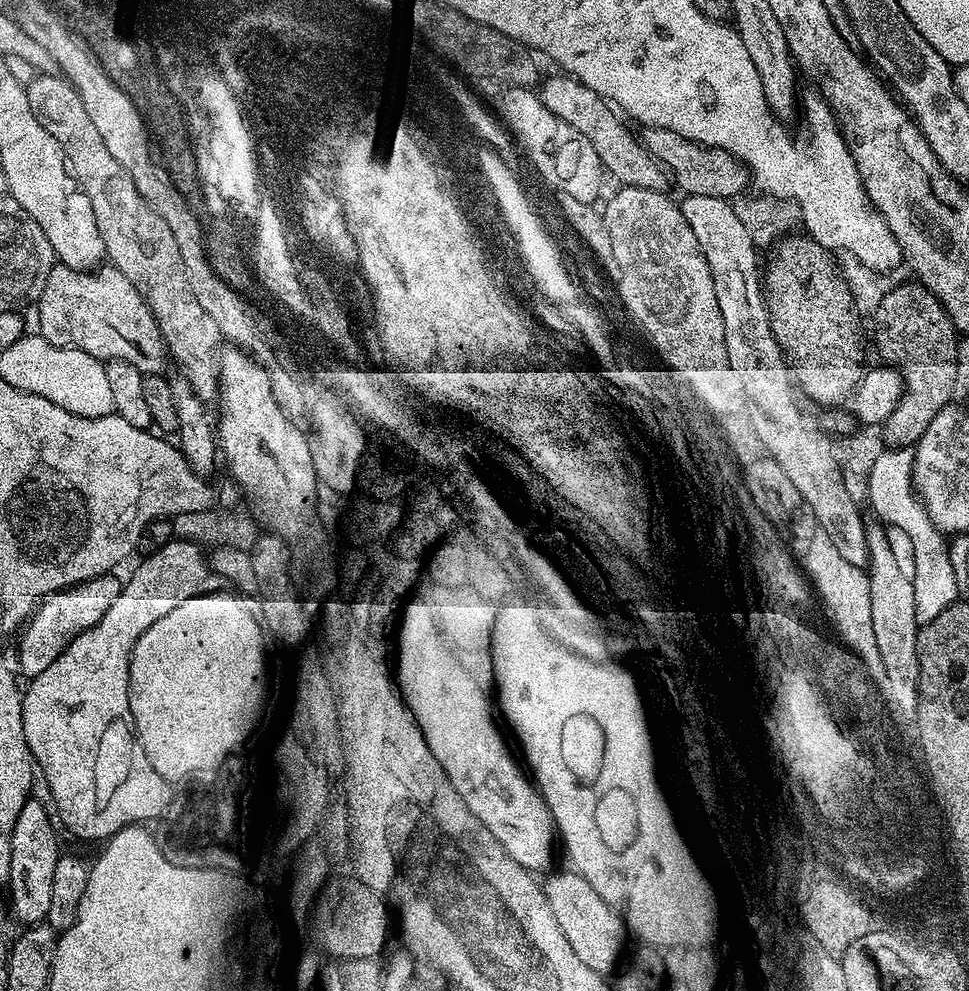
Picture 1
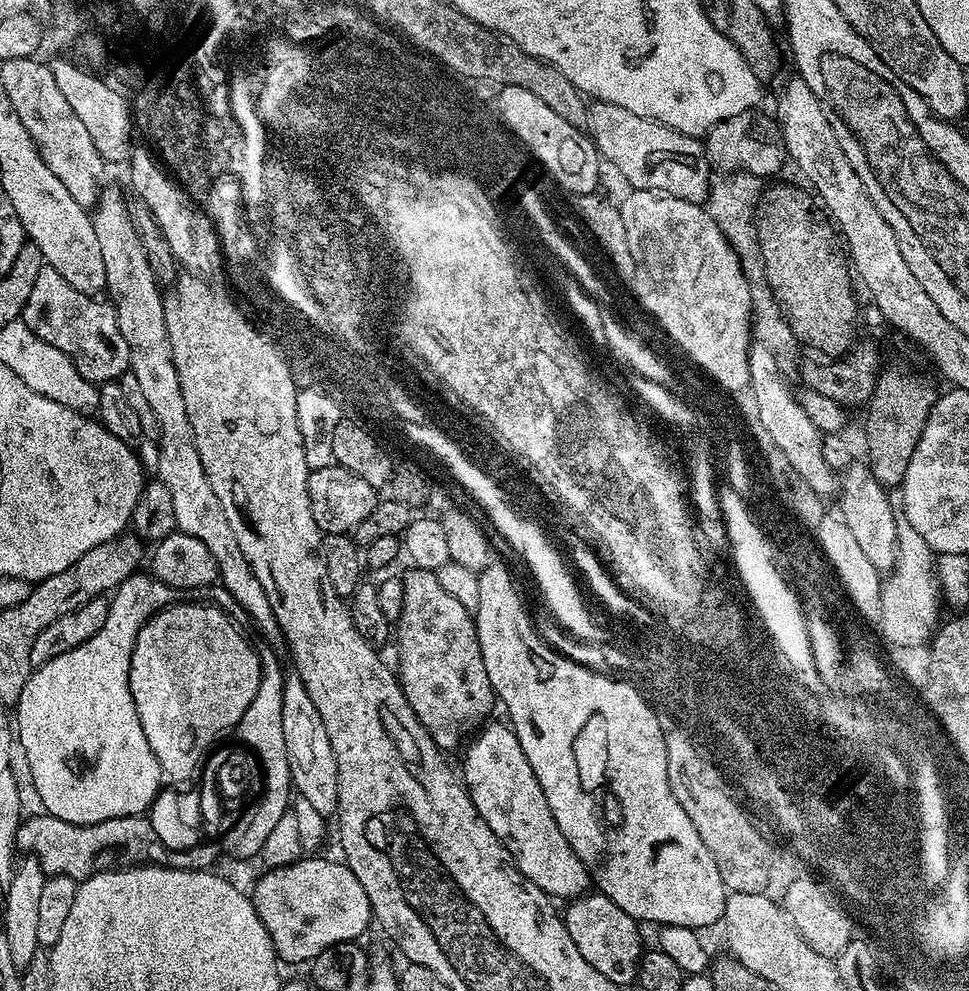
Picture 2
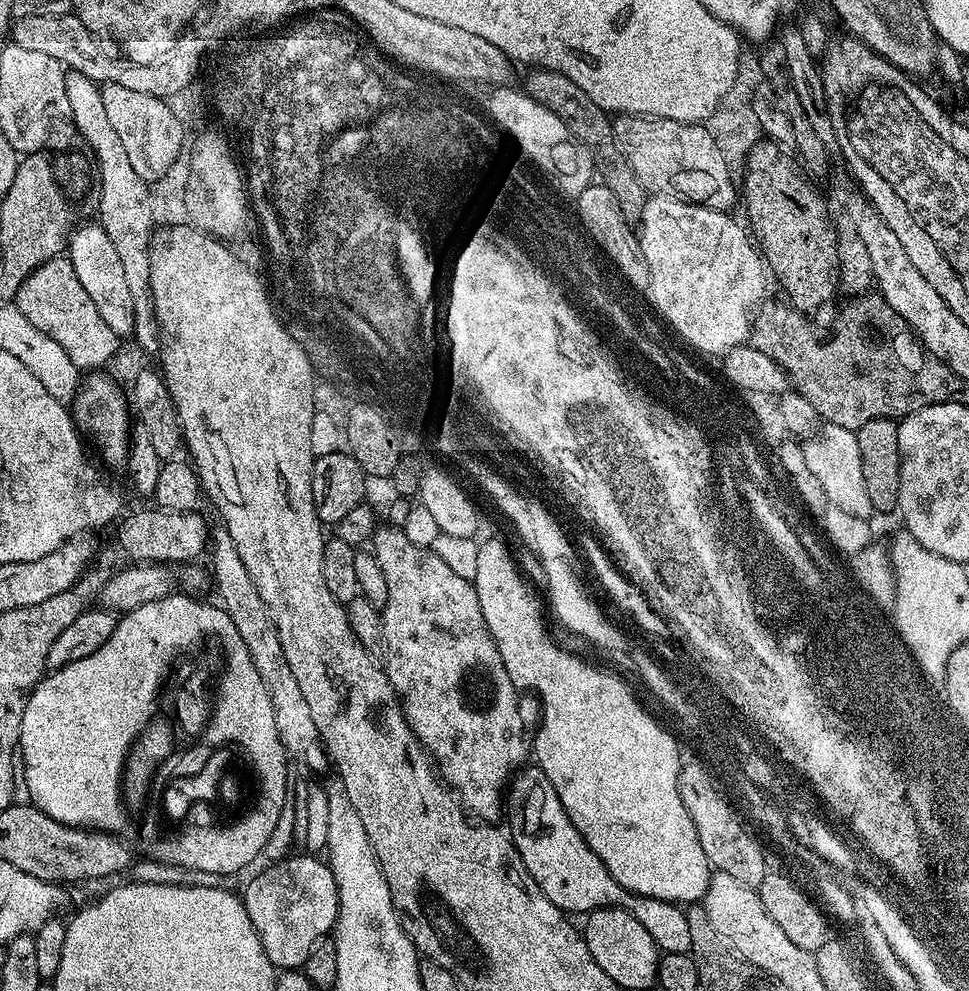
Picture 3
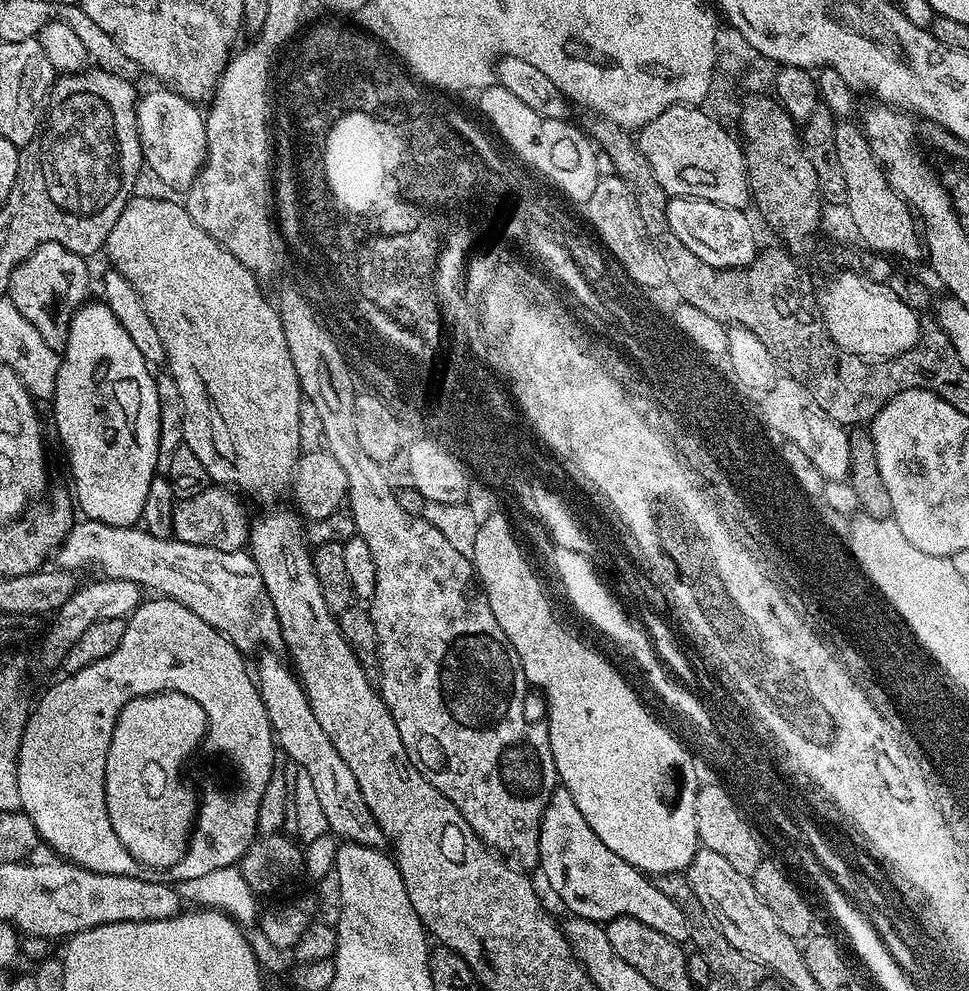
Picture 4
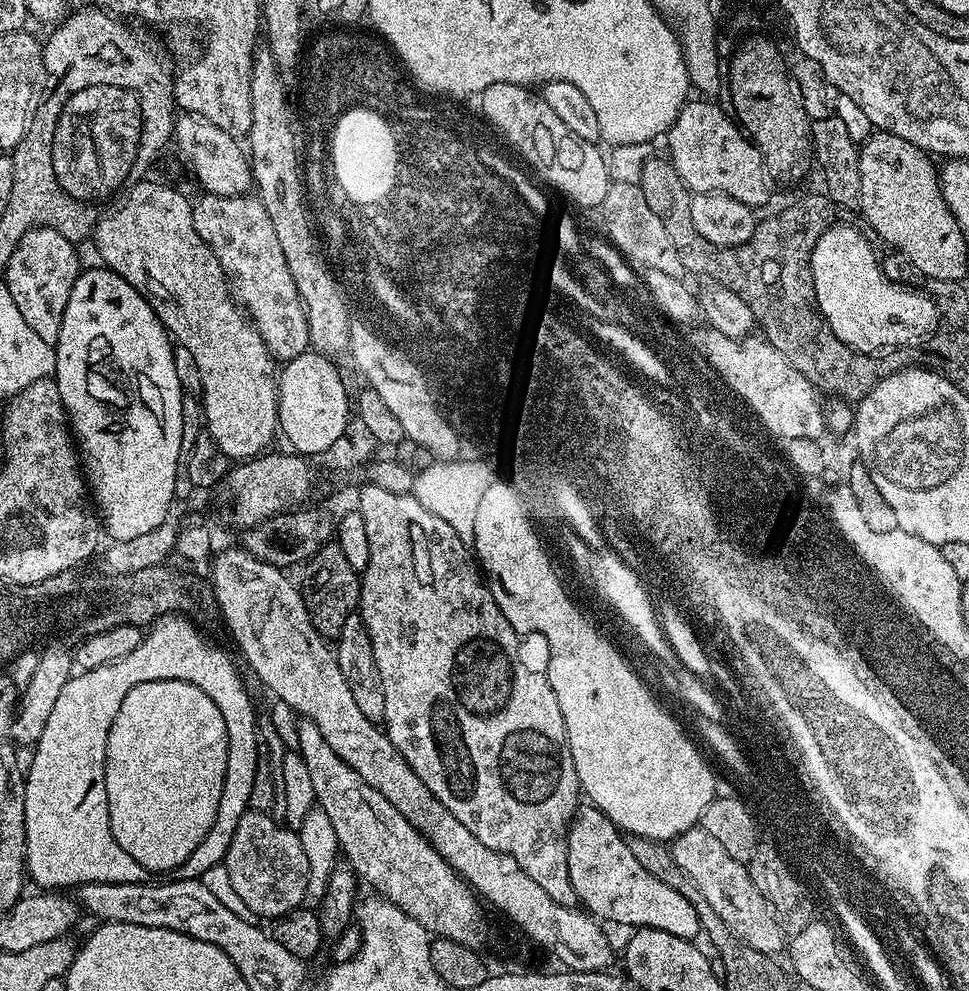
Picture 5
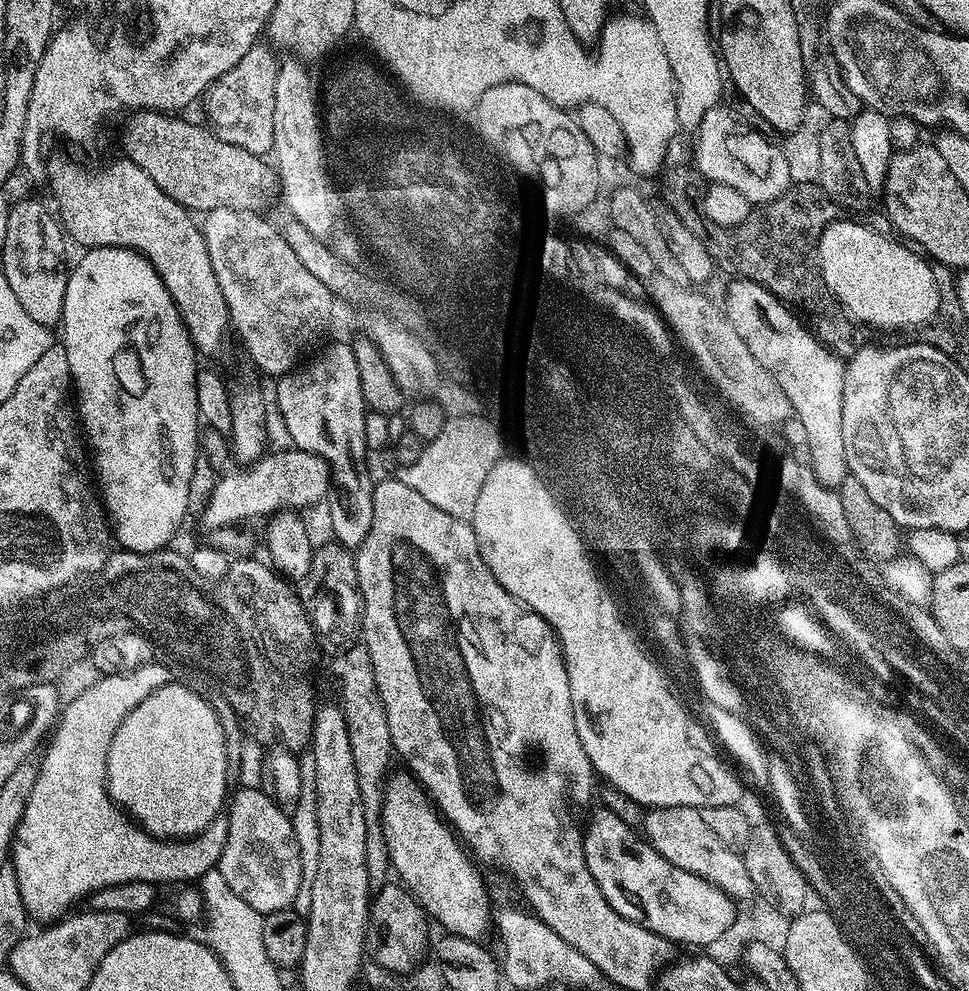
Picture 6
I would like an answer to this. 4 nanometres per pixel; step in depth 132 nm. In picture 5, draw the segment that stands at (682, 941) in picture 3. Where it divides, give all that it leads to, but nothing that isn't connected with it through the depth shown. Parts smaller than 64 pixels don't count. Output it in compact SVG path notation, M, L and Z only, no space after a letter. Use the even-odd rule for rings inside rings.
M581 806L576 809L572 818L572 825L568 828L568 869L570 870L570 882L574 886L574 894L577 901L593 916L601 921L613 920L616 924L632 924L633 929L657 928L666 930L683 940L692 940L696 935L701 935L700 919L694 910L694 906L678 890L666 886L664 882L658 882L654 874L642 870L642 866L630 854L630 846L619 828L602 810L591 806Z

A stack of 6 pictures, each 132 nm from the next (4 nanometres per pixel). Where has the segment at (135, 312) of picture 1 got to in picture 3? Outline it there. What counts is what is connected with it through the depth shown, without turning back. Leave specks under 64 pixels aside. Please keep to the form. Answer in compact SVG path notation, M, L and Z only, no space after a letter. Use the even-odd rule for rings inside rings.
M67 255L50 258L35 268L22 282L14 303L22 314L26 314L26 318L30 318L30 322L34 322L34 326L38 326L38 330L42 330L42 334L54 338L54 342L70 354L70 362L81 370L103 369L103 364L122 344L121 337L116 336L98 314Z

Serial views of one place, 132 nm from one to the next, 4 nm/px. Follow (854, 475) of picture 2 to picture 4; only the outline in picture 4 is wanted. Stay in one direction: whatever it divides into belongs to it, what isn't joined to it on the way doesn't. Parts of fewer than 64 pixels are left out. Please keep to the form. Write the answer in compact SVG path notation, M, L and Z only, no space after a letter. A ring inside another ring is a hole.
M791 378L779 379L776 388L767 392L767 418L772 425L784 432L790 442L800 446L826 480L848 480L850 470L850 446L845 425L836 424L814 402L812 395L804 395L806 386Z

